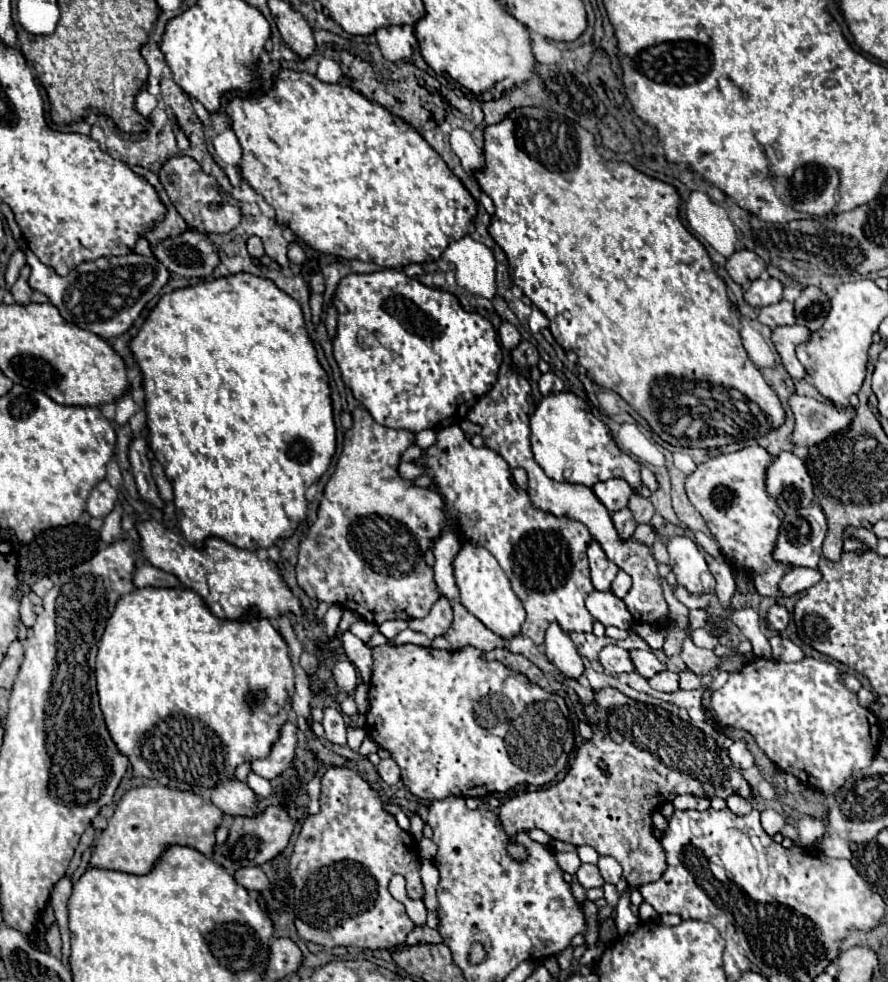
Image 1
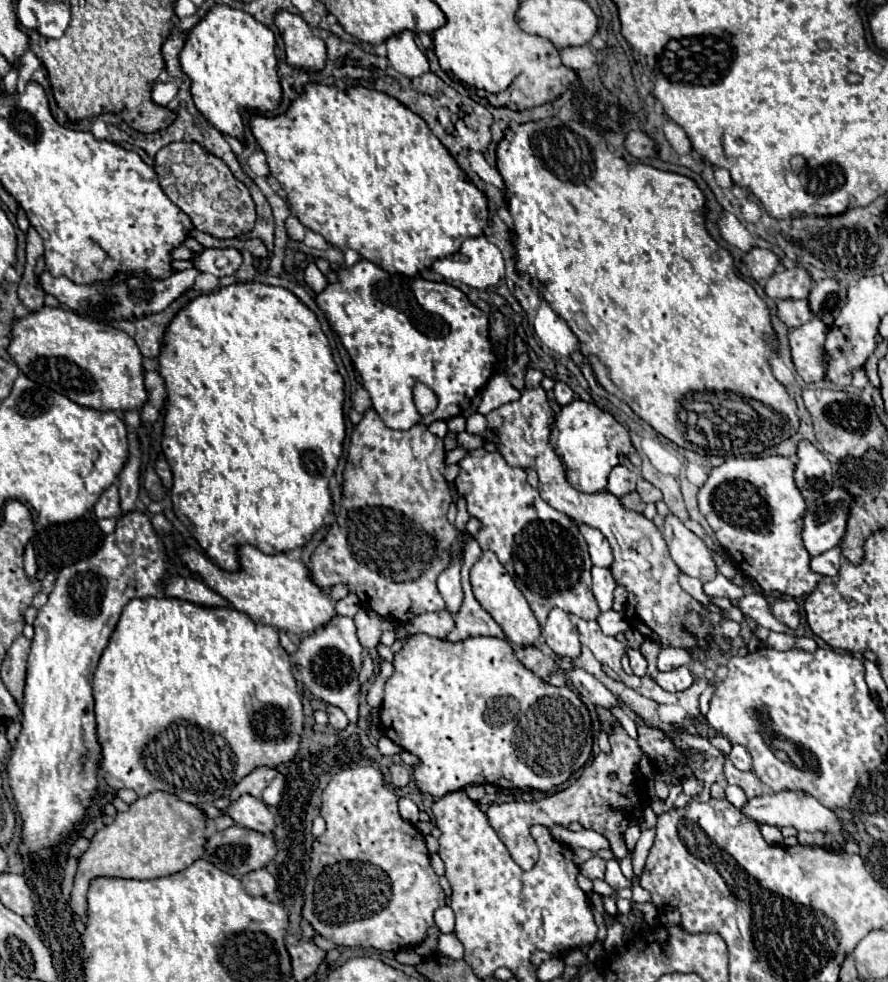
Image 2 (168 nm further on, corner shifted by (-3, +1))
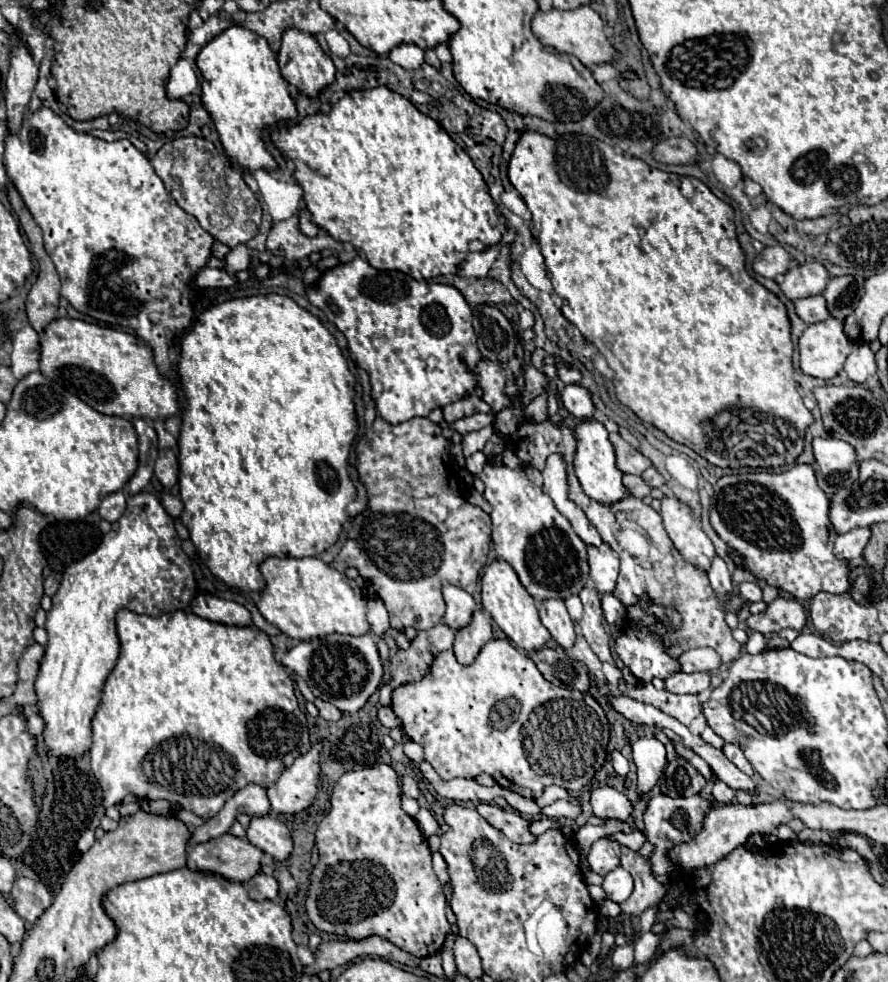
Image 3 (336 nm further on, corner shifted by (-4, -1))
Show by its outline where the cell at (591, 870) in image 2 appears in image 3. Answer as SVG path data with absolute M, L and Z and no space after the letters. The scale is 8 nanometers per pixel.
M601 837L591 845L587 861L591 865L591 871L595 871L597 875L607 875L619 865L619 855L621 845L611 837Z

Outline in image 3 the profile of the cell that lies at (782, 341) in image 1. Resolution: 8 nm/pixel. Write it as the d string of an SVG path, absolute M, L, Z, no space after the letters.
M829 317L827 321L821 323L813 323L809 325L801 339L799 339L799 351L801 351L801 369L803 373L811 375L811 377L819 377L819 379L833 379L845 363L845 357L853 351L853 341L845 335L843 329L843 321L841 319L833 319Z

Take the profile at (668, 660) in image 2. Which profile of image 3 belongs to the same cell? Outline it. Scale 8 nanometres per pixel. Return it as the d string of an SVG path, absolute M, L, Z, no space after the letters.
M703 647L703 649L689 649L679 657L681 671L695 673L695 671L717 671L723 663L715 649Z

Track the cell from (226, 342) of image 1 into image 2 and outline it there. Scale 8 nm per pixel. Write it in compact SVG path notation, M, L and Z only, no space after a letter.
M256 281L220 287L214 293L194 297L188 305L184 305L174 315L174 319L170 321L170 325L162 337L158 365L160 365L158 373L164 377L164 387L168 393L162 451L168 459L168 465L174 475L174 487L170 491L172 503L174 503L174 513L188 527L188 531L196 537L196 541L206 551L206 555L218 567L222 567L226 571L236 571L238 569L236 547L240 547L244 543L250 543L268 555L276 555L286 549L306 545L310 541L312 533L322 527L324 515L332 509L328 481L334 475L334 469L342 455L342 441L346 435L344 413L342 413L344 379L340 377L340 373L336 369L328 339L322 333L316 315L284 287L264 285L264 283L256 283Z

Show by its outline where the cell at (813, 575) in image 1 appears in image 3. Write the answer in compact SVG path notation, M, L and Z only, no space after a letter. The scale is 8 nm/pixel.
M859 527L859 529L847 531L845 535L837 535L835 555L841 557L841 559L857 559L857 557L861 557L869 539L871 539L869 527Z

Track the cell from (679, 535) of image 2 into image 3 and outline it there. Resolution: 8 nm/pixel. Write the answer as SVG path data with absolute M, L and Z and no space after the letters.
M665 495L661 499L661 505L663 505L661 517L673 545L691 565L709 571L711 561L715 557L715 549L711 539L703 533L701 525L695 521L689 505L685 505L673 495Z

